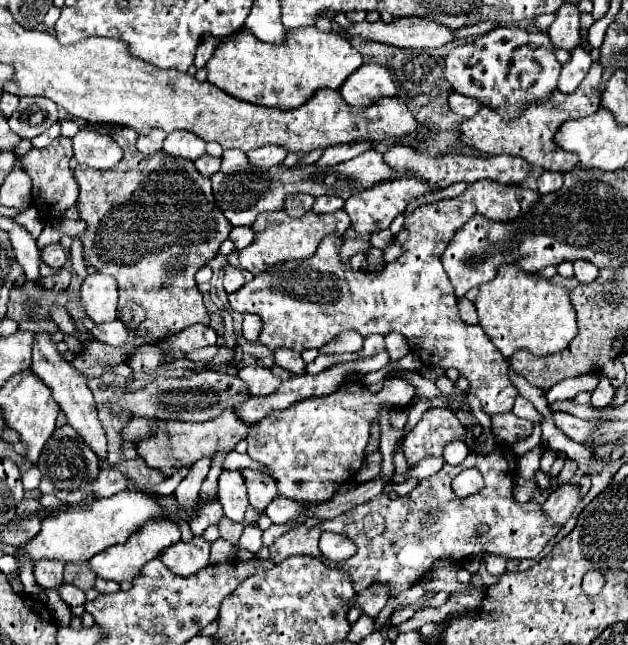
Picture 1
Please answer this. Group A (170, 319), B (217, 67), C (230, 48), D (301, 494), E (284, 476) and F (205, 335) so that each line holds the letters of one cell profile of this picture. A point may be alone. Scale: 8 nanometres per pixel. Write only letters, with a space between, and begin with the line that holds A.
A
B C
D E
F

